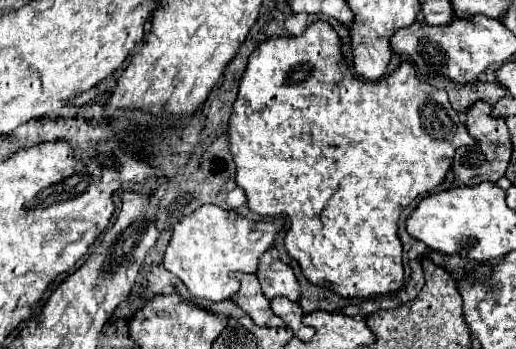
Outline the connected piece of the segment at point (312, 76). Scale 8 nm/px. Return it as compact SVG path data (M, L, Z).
M318 20L306 28L302 36L280 36L270 38L260 44L250 54L248 68L240 82L240 92L234 102L234 112L230 116L230 150L236 160L236 184L246 192L248 206L254 214L260 216L276 217L281 214L290 216L290 230L286 234L286 250L292 258L296 258L302 266L304 276L318 286L326 286L332 292L336 292L342 298L348 300L366 300L376 296L394 294L404 288L404 266L402 266L402 242L398 238L398 218L406 206L410 206L418 196L434 192L440 184L446 182L446 176L450 172L452 158L458 148L468 146L470 136L466 130L464 120L460 114L450 106L450 100L444 90L436 90L434 86L422 82L416 76L416 70L410 62L402 62L396 68L396 74L390 74L386 80L362 80L356 78L350 72L350 66L340 50L340 40L336 30L324 22Z

